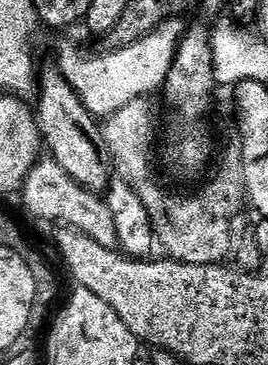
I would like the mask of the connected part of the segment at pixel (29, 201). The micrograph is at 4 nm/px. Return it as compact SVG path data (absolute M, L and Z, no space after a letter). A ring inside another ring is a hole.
M42 158L35 163L30 173L26 176L20 189L22 204L34 216L42 220L55 220L55 225L74 229L75 232L83 232L90 236L100 246L114 248L114 228L110 224L110 211L105 199L97 193L88 192L68 178L64 170L49 158Z

